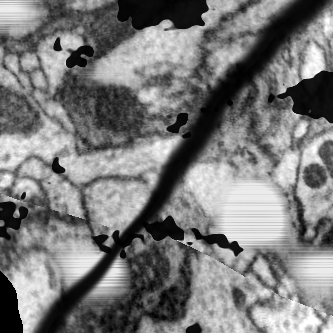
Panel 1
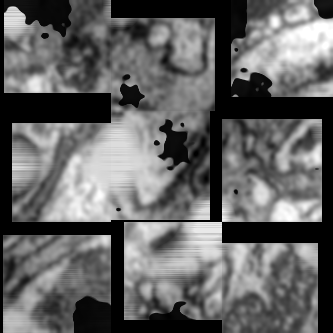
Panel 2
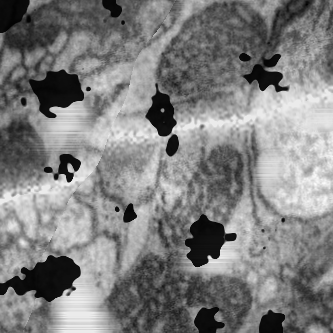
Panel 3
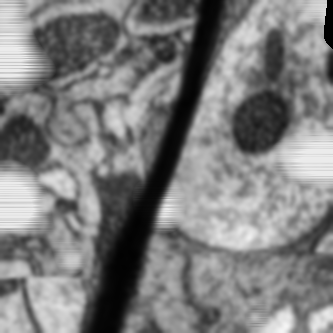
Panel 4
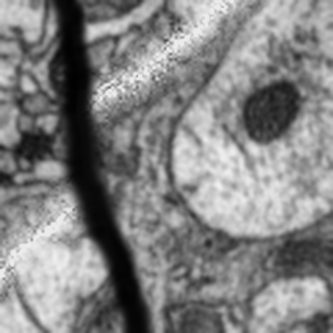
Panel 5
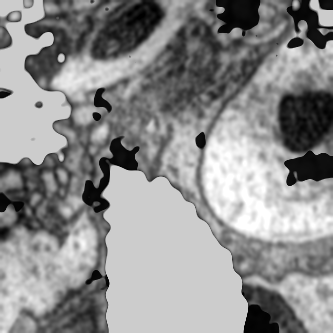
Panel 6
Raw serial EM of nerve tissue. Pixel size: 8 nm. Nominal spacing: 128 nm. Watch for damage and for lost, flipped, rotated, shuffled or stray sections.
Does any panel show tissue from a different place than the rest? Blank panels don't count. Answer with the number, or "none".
none

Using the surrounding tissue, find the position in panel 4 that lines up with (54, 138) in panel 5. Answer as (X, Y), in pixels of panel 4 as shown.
(9, 122)

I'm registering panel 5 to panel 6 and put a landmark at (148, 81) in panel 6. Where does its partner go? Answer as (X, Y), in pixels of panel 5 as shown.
(124, 58)

